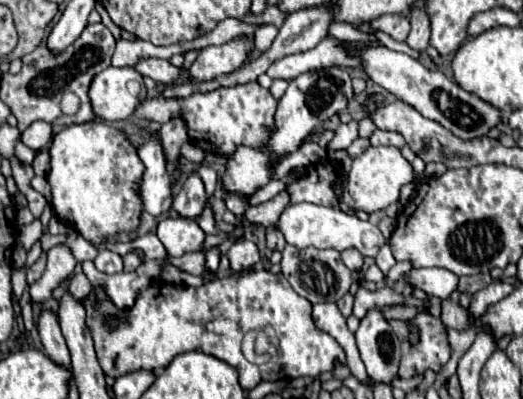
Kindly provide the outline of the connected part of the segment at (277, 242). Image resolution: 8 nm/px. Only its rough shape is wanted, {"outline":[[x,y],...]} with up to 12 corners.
{"outline":[[267,228],[267,246],[283,250],[285,238],[279,230]]}

